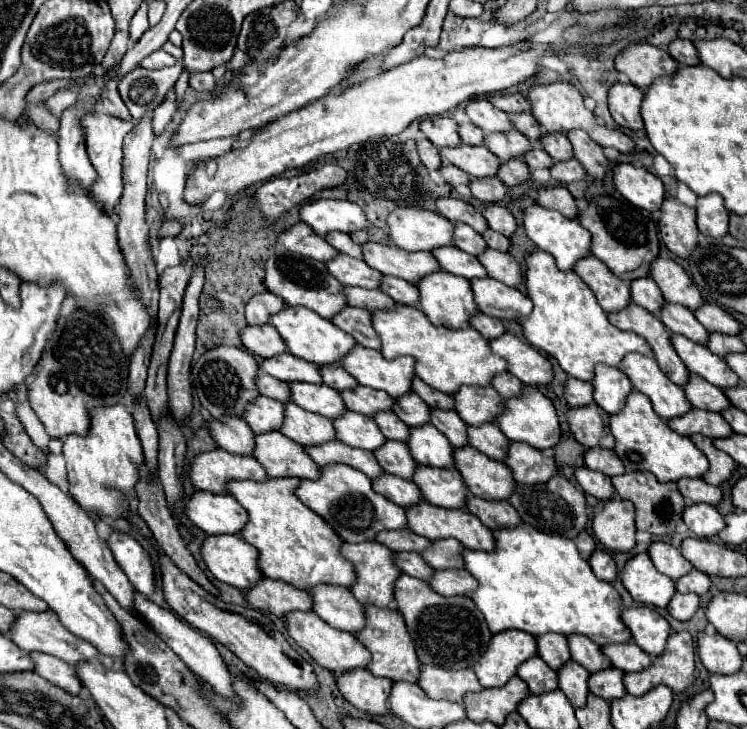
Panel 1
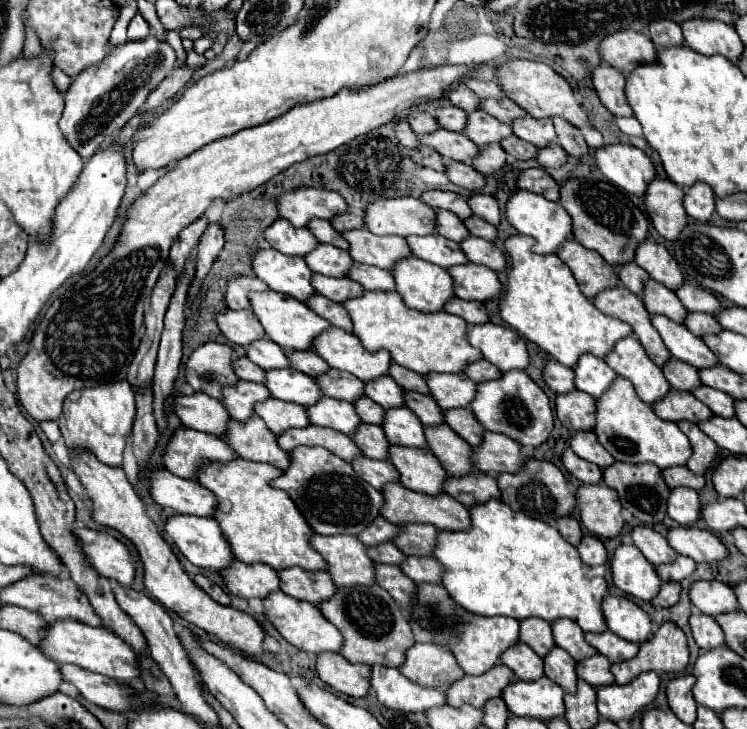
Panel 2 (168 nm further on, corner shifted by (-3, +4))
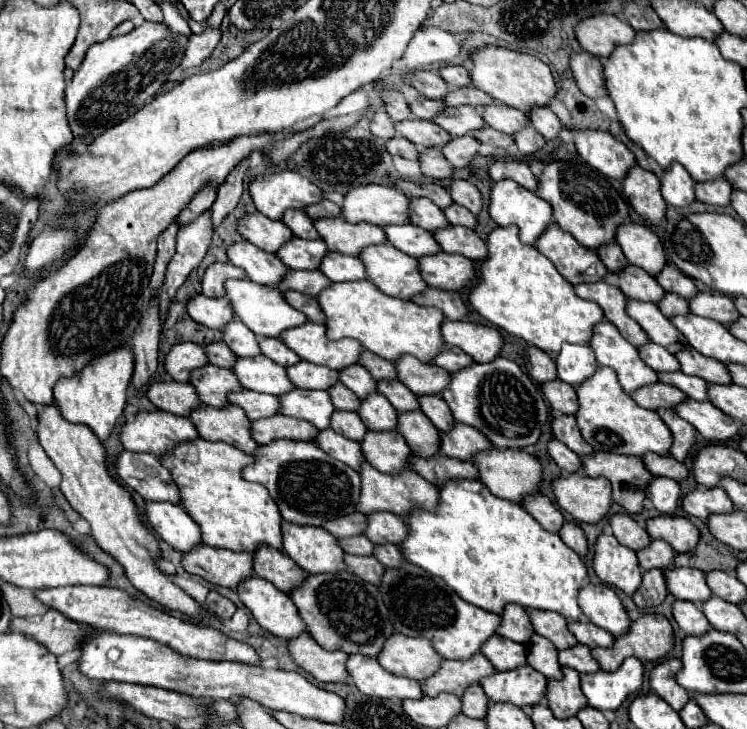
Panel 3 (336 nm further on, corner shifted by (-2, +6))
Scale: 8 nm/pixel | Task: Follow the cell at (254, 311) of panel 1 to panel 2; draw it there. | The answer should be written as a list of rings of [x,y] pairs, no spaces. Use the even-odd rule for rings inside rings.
[[[239,275],[227,283],[225,299],[227,299],[229,309],[251,309],[249,293],[251,291],[265,291],[265,289],[269,289],[269,287],[259,277]]]

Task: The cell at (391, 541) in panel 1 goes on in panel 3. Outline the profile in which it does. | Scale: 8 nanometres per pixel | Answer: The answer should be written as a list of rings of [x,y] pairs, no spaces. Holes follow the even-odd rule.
[[[350,513],[350,515],[334,517],[334,519],[326,521],[326,525],[324,525],[324,529],[330,531],[336,539],[362,535],[364,527],[366,527],[366,517],[362,513]]]

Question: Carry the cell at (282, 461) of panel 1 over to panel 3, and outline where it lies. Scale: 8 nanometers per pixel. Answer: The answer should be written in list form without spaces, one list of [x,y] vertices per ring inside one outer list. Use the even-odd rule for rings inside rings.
[[[200,405],[188,415],[188,419],[194,423],[198,435],[206,441],[224,441],[246,453],[254,453],[258,447],[250,435],[250,421],[238,405]]]

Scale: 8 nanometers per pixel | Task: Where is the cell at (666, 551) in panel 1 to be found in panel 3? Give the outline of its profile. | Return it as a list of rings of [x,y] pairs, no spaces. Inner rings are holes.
[[[616,513],[616,515],[612,515],[612,517],[610,517],[610,527],[612,527],[612,531],[614,531],[614,537],[616,537],[622,545],[626,545],[626,547],[630,547],[630,549],[634,549],[634,551],[638,551],[638,549],[642,549],[642,547],[646,547],[646,545],[650,543],[650,537],[648,537],[646,529],[640,527],[640,525],[638,525],[630,515],[626,515],[626,513]]]

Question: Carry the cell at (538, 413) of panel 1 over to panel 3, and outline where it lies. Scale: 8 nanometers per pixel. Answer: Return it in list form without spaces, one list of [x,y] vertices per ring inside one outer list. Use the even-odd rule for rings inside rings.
[[[498,357],[490,363],[472,363],[466,369],[458,369],[450,373],[450,385],[440,393],[440,397],[448,403],[452,417],[458,423],[470,425],[478,429],[496,449],[518,449],[526,445],[534,445],[540,437],[540,431],[548,419],[548,407],[538,393],[532,379],[510,359]]]

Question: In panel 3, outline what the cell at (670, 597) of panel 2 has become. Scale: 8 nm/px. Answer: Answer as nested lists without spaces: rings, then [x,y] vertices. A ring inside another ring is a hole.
[[[650,569],[650,571],[642,571],[642,585],[632,595],[632,599],[640,609],[650,609],[650,607],[658,607],[666,599],[666,595],[668,589],[662,571]]]

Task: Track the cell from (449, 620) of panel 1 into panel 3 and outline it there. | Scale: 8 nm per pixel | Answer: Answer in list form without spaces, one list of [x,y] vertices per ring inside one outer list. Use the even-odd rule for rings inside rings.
[[[348,555],[344,557],[348,571],[352,571],[356,577],[362,577],[364,581],[370,581],[374,585],[380,583],[380,577],[384,573],[384,565],[380,561],[374,561],[374,557],[358,557],[358,555]]]

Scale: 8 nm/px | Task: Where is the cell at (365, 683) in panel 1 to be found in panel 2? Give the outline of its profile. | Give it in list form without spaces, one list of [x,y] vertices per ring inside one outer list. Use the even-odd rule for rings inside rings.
[[[339,653],[317,655],[317,673],[323,683],[343,695],[361,699],[371,691],[371,667],[349,663]]]

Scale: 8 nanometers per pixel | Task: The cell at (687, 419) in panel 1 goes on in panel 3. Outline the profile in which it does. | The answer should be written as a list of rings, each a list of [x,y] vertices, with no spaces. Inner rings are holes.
[[[652,383],[646,387],[636,389],[634,393],[630,393],[630,397],[644,409],[660,409],[660,407],[668,407],[672,409],[674,405],[682,403],[686,399],[686,395],[674,387],[674,385],[666,385],[666,383]]]

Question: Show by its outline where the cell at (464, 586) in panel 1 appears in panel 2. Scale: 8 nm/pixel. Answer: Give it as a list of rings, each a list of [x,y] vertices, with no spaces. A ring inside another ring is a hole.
[[[407,557],[399,567],[415,583],[441,583],[443,577],[443,569],[435,557]]]

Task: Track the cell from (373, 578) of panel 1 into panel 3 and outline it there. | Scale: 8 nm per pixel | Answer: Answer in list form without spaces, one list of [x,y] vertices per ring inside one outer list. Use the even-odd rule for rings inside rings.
[[[282,521],[282,549],[284,553],[300,565],[306,573],[336,573],[346,569],[342,555],[344,551],[336,543],[336,539],[324,531],[322,527],[312,527],[312,525],[294,525],[290,521]]]

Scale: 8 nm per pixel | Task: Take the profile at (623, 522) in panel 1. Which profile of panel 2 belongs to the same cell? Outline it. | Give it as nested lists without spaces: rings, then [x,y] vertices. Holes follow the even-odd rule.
[[[599,483],[595,487],[581,485],[577,489],[577,507],[583,525],[597,537],[617,537],[623,531],[621,503],[615,489]]]

